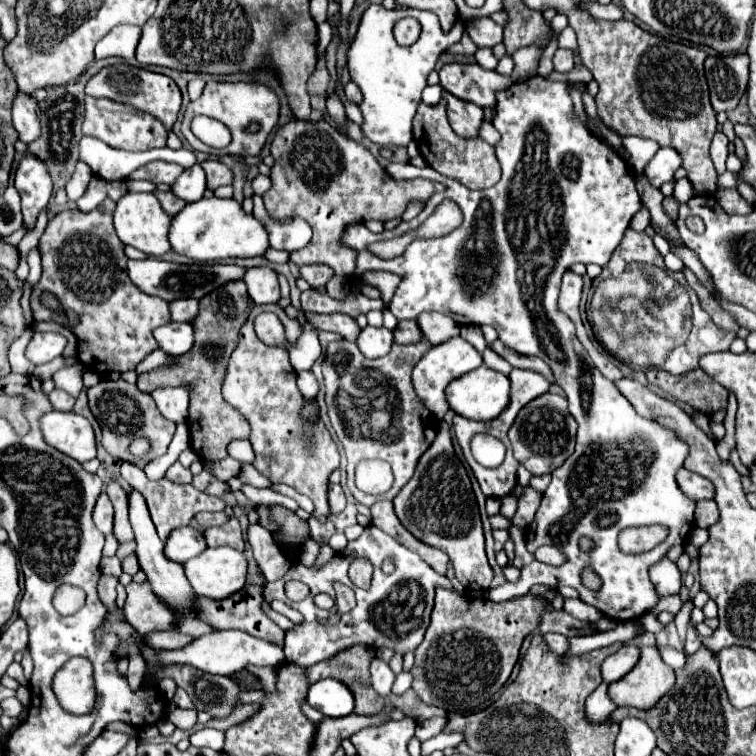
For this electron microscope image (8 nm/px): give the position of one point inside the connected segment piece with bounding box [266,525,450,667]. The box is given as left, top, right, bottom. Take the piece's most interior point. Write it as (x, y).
(393, 612)

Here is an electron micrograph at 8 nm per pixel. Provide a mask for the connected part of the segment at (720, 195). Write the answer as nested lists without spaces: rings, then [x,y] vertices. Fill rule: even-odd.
[[[718,189],[714,197],[718,199],[718,203],[720,203],[728,213],[746,215],[746,213],[750,213],[750,211],[754,209],[752,205],[748,205],[748,203],[740,197],[740,193],[738,193],[736,189]]]

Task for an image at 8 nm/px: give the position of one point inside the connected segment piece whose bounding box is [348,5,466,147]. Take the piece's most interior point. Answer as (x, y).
(391, 77)

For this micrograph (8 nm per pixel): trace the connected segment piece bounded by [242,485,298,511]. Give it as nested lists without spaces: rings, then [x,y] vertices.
[[[244,485],[244,487],[242,487],[242,493],[244,493],[254,505],[278,503],[278,505],[284,505],[284,507],[288,507],[288,509],[292,509],[292,511],[298,509],[298,503],[296,503],[294,499],[284,497],[284,495],[280,495],[280,493],[274,493],[274,491],[270,491],[270,489],[256,489],[256,487],[251,485]]]

